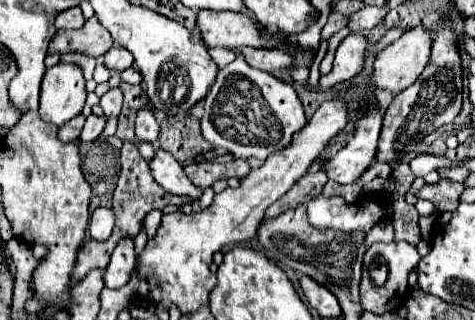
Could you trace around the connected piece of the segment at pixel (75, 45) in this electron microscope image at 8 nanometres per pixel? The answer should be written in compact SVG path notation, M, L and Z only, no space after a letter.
M92 17L80 29L56 31L54 39L50 41L48 53L54 55L54 53L72 51L72 53L88 55L88 57L102 57L112 45L114 43L112 43L112 37L108 35L108 31L102 29L102 25L98 23L96 17Z

